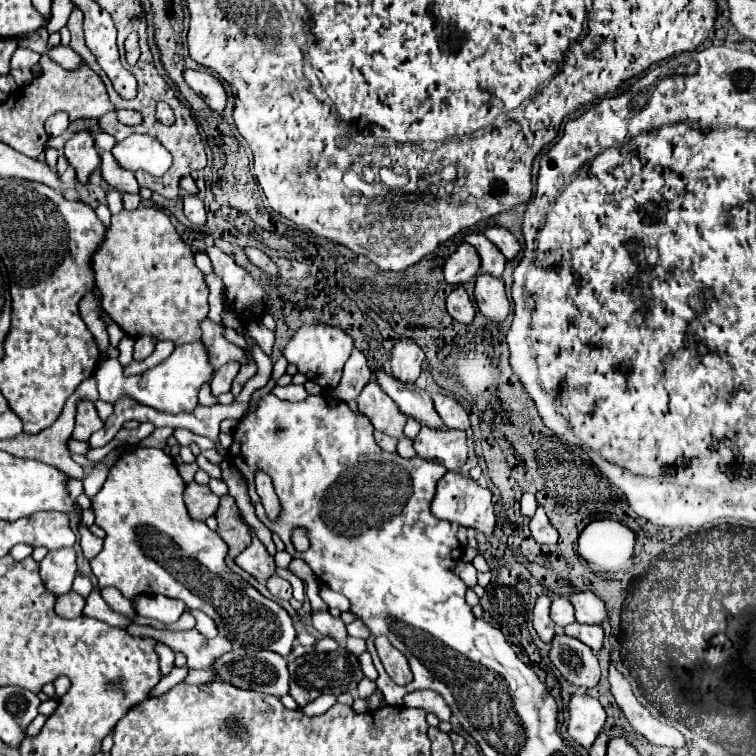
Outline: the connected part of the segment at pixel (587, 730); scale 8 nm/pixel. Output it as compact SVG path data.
M578 692L570 698L568 712L570 712L570 722L568 722L570 736L580 746L590 748L606 722L606 712L602 704L594 696L586 692Z

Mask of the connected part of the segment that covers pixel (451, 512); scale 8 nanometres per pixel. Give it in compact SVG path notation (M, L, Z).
M446 472L436 486L436 494L432 500L432 514L436 518L456 522L460 526L472 526L482 534L492 534L496 526L496 514L490 498L492 498L490 490L482 488L472 478L462 476L460 472Z

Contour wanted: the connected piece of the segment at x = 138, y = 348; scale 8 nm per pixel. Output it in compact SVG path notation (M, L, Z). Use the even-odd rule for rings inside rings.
M140 336L140 338L136 338L136 344L134 344L134 360L148 358L154 352L154 346L156 346L156 340L152 336Z

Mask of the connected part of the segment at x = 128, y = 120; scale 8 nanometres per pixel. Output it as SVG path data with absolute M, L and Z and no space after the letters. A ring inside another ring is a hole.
M120 110L117 114L118 120L123 124L134 126L142 122L142 116L139 112L131 110Z

